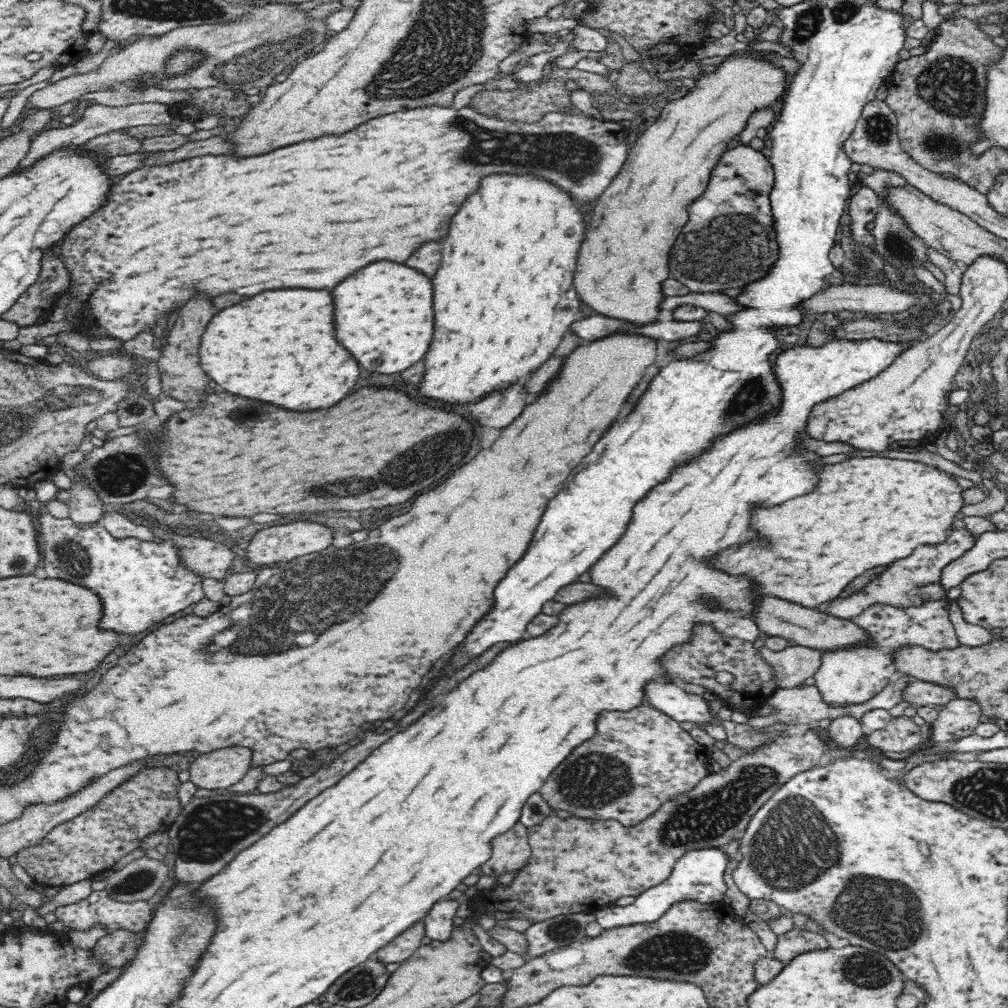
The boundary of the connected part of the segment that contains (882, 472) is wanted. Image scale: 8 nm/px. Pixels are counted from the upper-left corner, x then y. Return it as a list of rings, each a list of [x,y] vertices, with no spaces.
[[[852,458],[852,460],[846,460],[846,462],[840,462],[840,464],[830,464],[822,470],[820,474],[820,484],[818,488],[812,492],[812,494],[806,494],[806,496],[800,496],[800,498],[792,498],[780,506],[774,506],[774,508],[758,508],[754,510],[754,516],[752,516],[752,528],[760,534],[760,542],[752,542],[752,544],[744,544],[744,546],[734,546],[734,548],[728,548],[728,552],[722,552],[718,554],[710,566],[716,566],[728,574],[750,574],[754,580],[756,580],[756,586],[760,592],[766,592],[770,596],[776,596],[792,603],[802,605],[804,607],[816,609],[824,602],[831,598],[836,598],[839,593],[856,578],[860,576],[862,572],[870,570],[870,568],[876,568],[876,566],[884,566],[884,564],[890,564],[894,560],[900,560],[900,558],[906,558],[908,554],[912,554],[912,550],[920,544],[940,544],[948,538],[948,534],[952,532],[952,522],[956,520],[956,514],[962,510],[964,506],[964,497],[962,497],[962,487],[960,483],[956,482],[956,479],[952,478],[951,474],[944,472],[944,470],[938,470],[934,466],[926,466],[922,462],[914,462],[914,460],[890,460],[890,458]]]

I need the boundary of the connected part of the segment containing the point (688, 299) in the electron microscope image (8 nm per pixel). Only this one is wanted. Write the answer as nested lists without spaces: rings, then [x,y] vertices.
[[[688,292],[684,296],[670,296],[664,298],[664,302],[660,304],[660,310],[674,310],[680,305],[702,306],[706,310],[714,310],[718,314],[728,316],[736,311],[741,311],[741,304],[737,304],[735,298],[729,297],[719,292]]]

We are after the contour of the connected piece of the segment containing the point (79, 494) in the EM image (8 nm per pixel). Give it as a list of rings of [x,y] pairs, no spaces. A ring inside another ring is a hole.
[[[78,479],[69,488],[69,517],[79,525],[98,523],[104,514],[104,503],[100,497],[94,493],[92,487],[84,481]]]

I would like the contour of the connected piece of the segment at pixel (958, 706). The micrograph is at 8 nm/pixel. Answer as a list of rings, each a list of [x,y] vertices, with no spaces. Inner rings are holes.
[[[968,699],[950,700],[940,712],[936,720],[930,724],[932,737],[930,745],[940,742],[960,741],[975,734],[982,709],[976,701]]]

